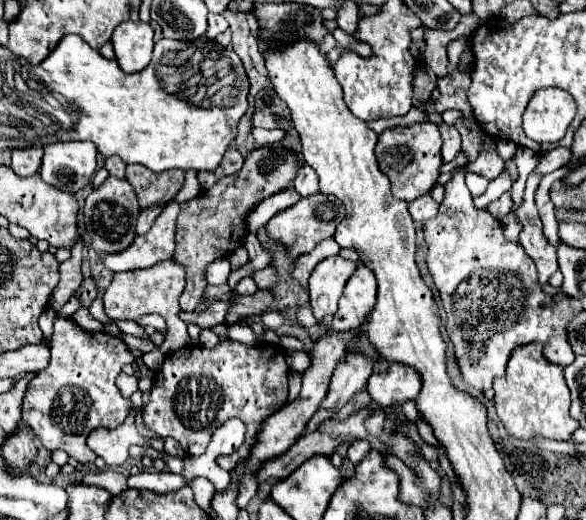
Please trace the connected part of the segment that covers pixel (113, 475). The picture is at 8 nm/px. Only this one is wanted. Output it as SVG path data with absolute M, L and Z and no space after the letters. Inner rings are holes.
M98 471L98 473L88 473L82 483L86 485L100 485L104 489L108 489L112 495L122 493L128 485L126 485L126 477L118 471Z

